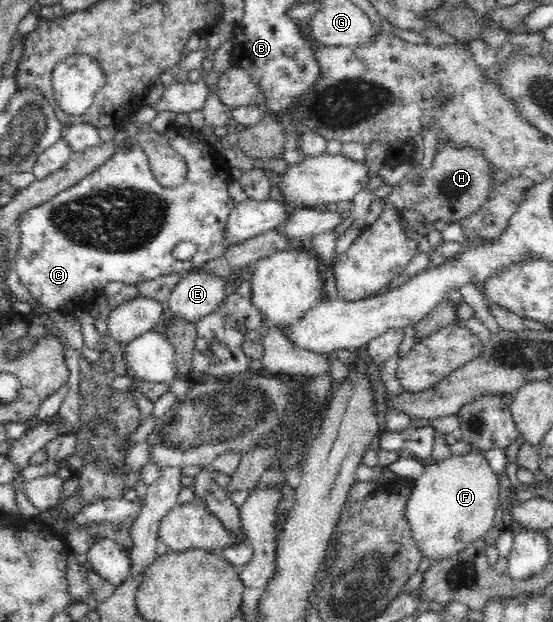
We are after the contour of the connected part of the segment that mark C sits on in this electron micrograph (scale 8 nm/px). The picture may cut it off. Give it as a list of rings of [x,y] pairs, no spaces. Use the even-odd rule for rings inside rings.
[[[172,126],[166,129],[162,135],[163,143],[169,143],[172,149],[175,149],[175,151],[178,151],[180,155],[184,157],[187,164],[186,180],[179,187],[168,188],[160,185],[150,169],[150,163],[144,151],[138,146],[127,146],[126,148],[120,149],[117,153],[114,153],[112,158],[107,160],[103,165],[100,165],[96,171],[90,173],[90,175],[86,175],[80,183],[72,185],[70,189],[58,193],[56,197],[53,197],[53,199],[50,199],[48,202],[29,209],[20,215],[17,225],[18,230],[20,230],[21,241],[19,243],[20,249],[16,257],[16,274],[19,275],[20,283],[28,289],[37,303],[43,307],[57,311],[62,315],[72,314],[76,312],[78,307],[86,307],[86,305],[90,303],[88,297],[94,297],[100,289],[103,289],[109,283],[120,281],[120,283],[126,283],[126,285],[135,285],[140,281],[156,279],[170,274],[182,274],[184,272],[190,272],[191,270],[196,271],[202,265],[208,264],[213,260],[221,259],[231,249],[233,245],[230,245],[230,242],[226,242],[224,231],[226,231],[226,223],[228,223],[230,211],[234,209],[234,205],[237,203],[232,200],[228,190],[232,177],[226,159],[210,144],[210,141],[204,139],[204,135],[196,128],[186,129],[186,127]],[[182,241],[195,243],[198,248],[194,257],[188,259],[188,261],[180,261],[180,259],[176,259],[176,257],[172,255],[174,247],[176,247],[178,243],[182,243]]]

